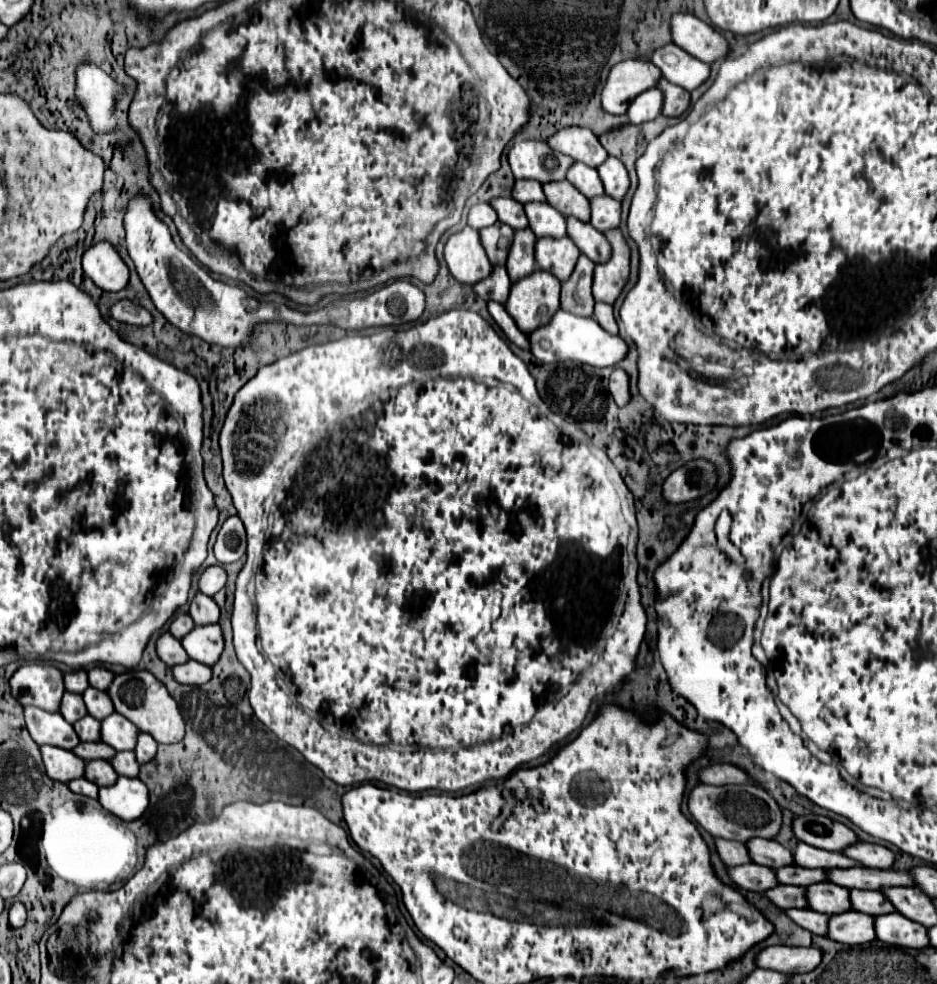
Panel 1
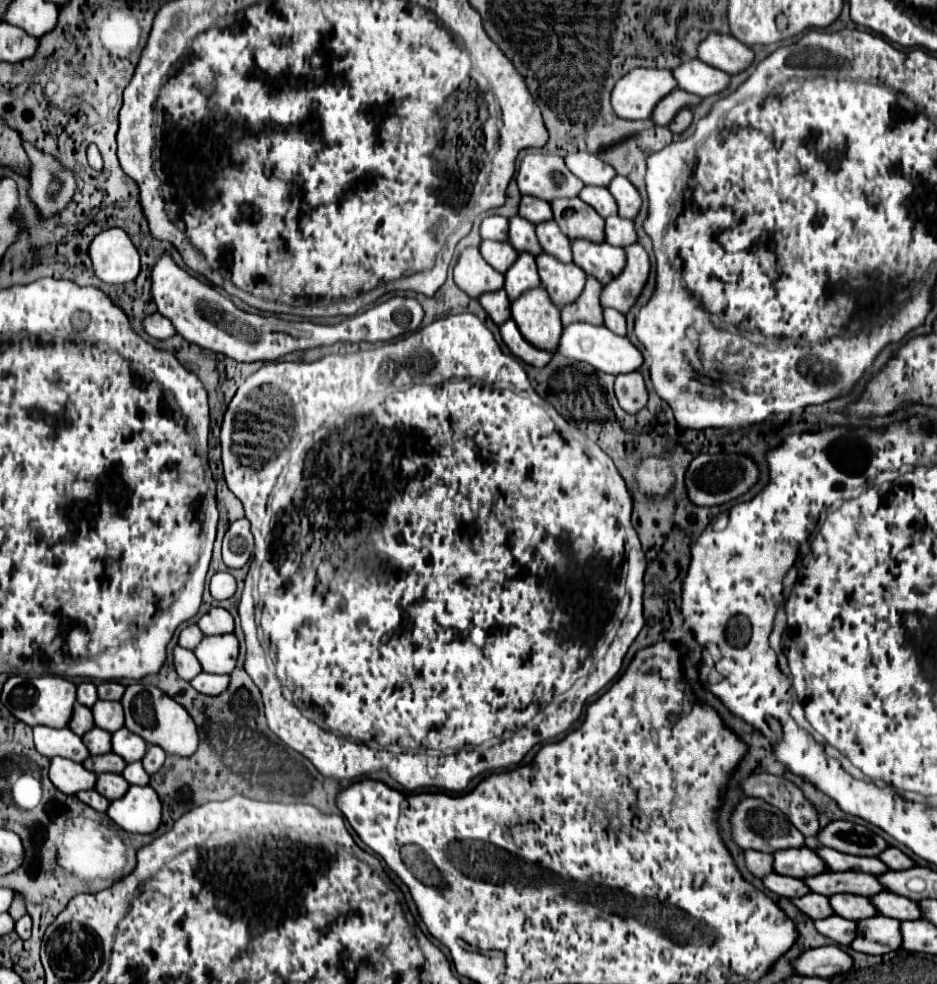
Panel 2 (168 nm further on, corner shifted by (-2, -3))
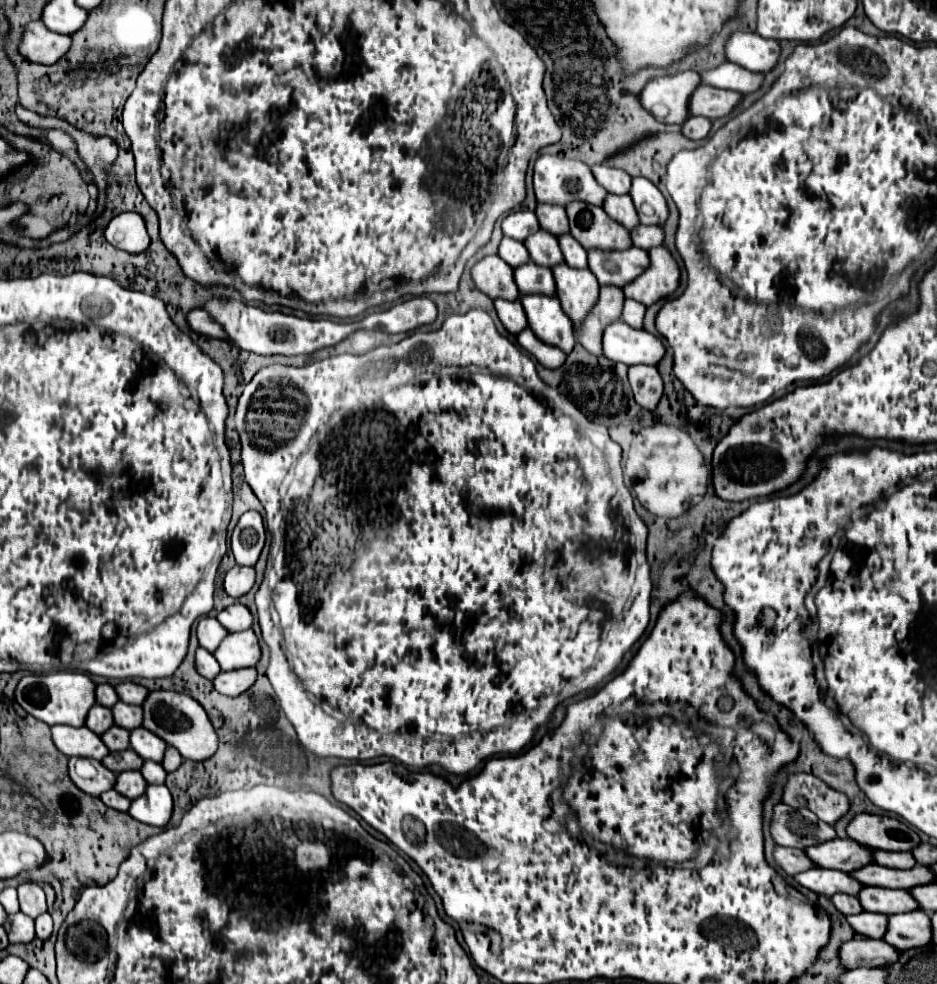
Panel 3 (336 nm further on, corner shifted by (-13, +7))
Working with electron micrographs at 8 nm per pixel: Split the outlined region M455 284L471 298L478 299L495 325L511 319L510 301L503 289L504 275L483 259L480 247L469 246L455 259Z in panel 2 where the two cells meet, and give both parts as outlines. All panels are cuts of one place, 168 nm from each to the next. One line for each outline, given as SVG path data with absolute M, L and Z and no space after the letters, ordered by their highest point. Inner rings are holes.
M469 246L461 250L455 261L454 282L471 298L478 299L482 293L503 289L504 275L483 259L480 247Z
M505 289L482 293L478 301L495 325L511 319L510 304L512 301L507 296Z

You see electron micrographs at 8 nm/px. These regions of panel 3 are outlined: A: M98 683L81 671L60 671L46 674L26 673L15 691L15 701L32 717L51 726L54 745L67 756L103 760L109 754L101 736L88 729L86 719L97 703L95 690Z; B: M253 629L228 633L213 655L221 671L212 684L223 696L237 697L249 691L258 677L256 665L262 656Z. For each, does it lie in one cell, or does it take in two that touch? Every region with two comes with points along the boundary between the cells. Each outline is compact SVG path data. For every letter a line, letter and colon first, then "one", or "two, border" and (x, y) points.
A: two, border (84, 726), (75, 727), (73, 725), (56, 724), (51, 727)
B: two, border (254, 667), (239, 667), (236, 670), (221, 671)

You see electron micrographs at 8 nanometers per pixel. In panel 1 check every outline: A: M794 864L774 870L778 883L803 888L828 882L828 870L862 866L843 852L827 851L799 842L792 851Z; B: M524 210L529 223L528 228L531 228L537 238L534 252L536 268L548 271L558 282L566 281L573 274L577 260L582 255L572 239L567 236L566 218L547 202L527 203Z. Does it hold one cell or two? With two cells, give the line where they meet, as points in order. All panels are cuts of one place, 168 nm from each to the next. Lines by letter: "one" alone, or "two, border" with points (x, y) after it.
A: two, border (794, 864), (811, 867), (827, 870)
B: two, border (566, 236), (560, 238), (545, 236), (537, 239)

